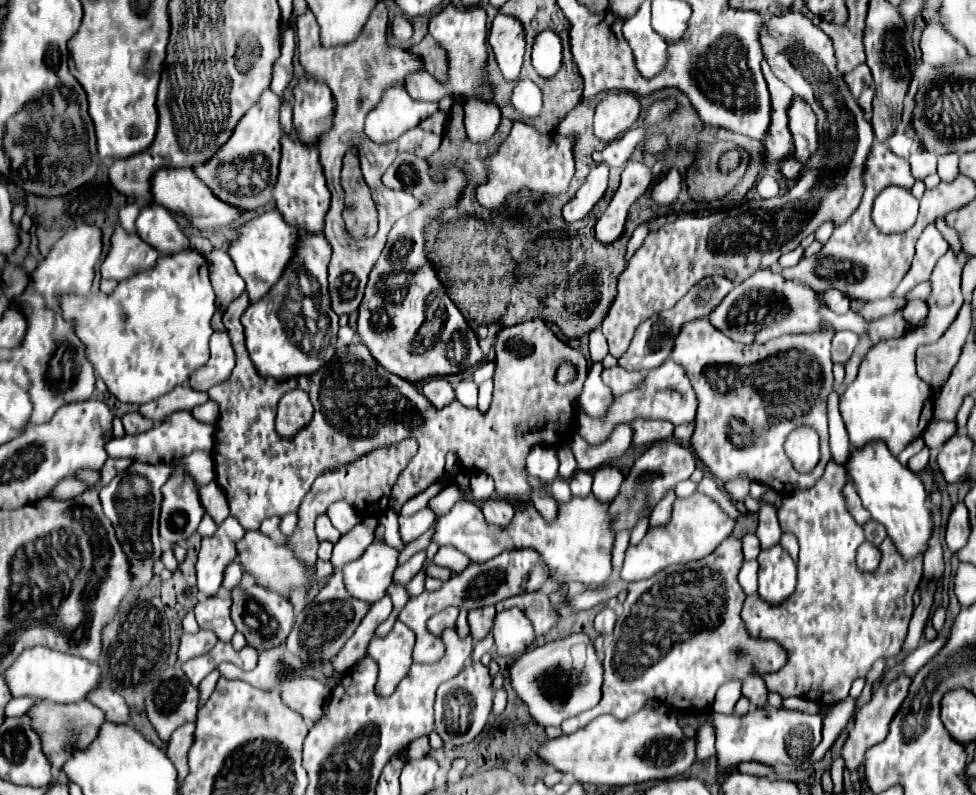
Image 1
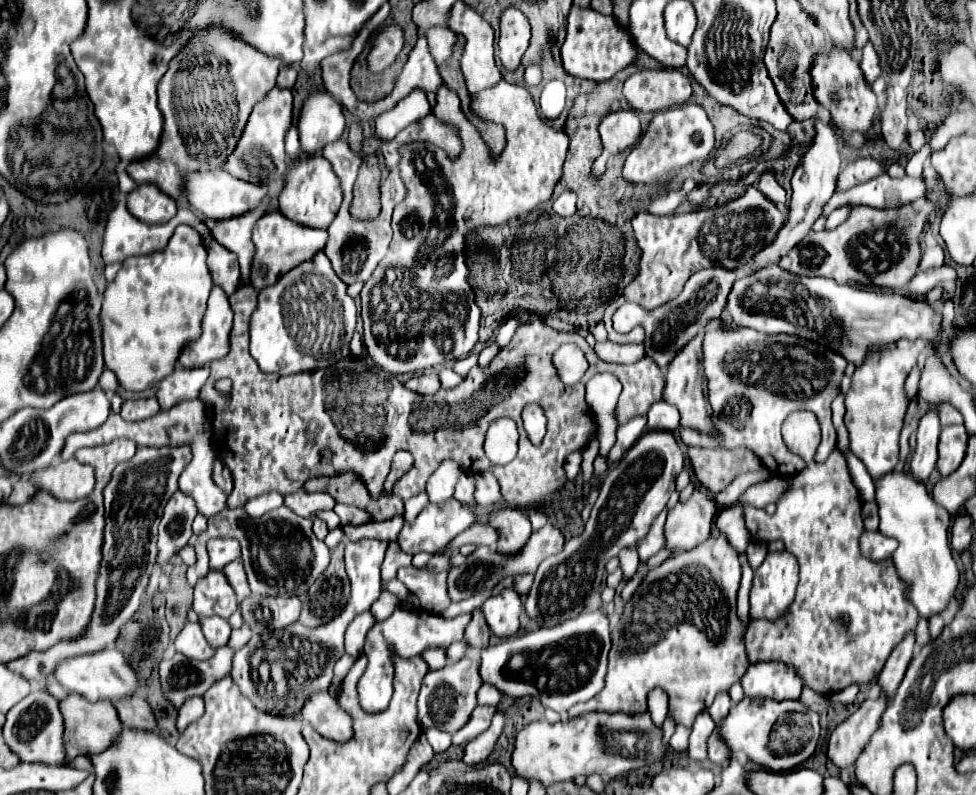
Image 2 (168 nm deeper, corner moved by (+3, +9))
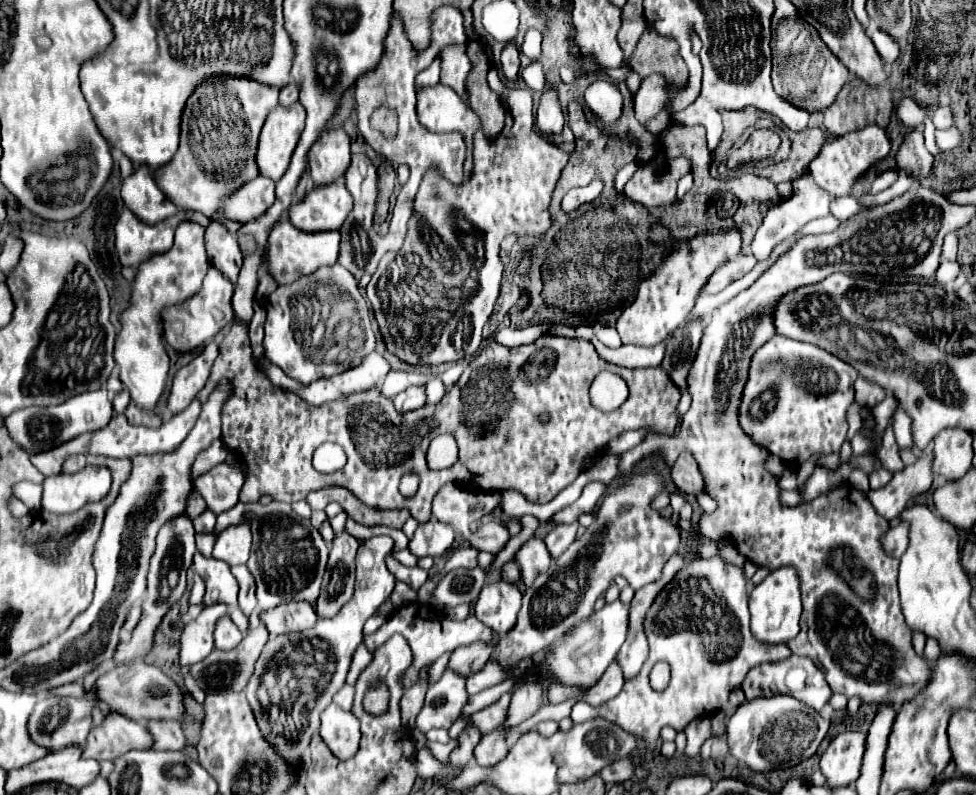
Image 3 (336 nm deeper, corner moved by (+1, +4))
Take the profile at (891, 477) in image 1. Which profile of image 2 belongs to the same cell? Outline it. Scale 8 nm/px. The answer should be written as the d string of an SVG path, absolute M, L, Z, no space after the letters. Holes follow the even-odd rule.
M889 471L873 479L873 483L875 503L879 507L881 519L879 531L899 541L899 547L895 549L891 559L901 579L911 583L909 601L917 607L919 617L929 619L931 615L941 613L949 605L959 581L959 569L955 559L951 557L951 545L947 537L951 515L933 501L933 497L921 481L907 477L905 473Z

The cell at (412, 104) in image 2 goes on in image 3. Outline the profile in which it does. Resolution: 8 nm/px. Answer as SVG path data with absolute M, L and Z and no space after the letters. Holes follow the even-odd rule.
M435 56L433 64L417 76L417 86L419 84L437 84L439 82L439 72L441 72L441 56Z

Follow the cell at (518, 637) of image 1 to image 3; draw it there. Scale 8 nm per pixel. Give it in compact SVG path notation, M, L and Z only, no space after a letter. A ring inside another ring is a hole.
M505 580L485 584L475 604L475 616L497 634L505 634L515 626L521 608L521 592Z

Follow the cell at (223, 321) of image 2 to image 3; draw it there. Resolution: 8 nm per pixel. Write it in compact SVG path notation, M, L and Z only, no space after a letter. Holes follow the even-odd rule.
M209 266L203 286L197 294L183 300L181 304L175 304L163 310L163 328L165 328L167 342L175 350L185 352L185 350L193 350L201 342L207 342L217 332L225 330L225 326L229 326L235 320L233 308L231 308L231 296L233 296L233 284L215 266Z

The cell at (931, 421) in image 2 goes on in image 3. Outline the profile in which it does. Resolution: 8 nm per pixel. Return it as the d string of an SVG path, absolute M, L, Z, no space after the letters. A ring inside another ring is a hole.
M919 456L919 462L915 462L913 466L905 466L901 472L895 472L887 486L871 490L867 498L877 510L877 514L895 518L907 508L907 504L915 496L929 490L931 482L931 456Z

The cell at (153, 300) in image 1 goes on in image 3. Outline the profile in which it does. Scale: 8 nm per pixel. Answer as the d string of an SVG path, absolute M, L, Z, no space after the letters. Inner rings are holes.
M191 220L181 222L175 232L175 244L165 254L155 254L137 268L137 278L131 292L131 308L121 314L121 332L115 342L115 360L121 368L121 382L129 388L133 402L143 410L155 410L165 390L169 372L169 358L159 334L161 310L199 292L203 276L207 274L209 258L205 252L203 234L205 228L201 224Z

